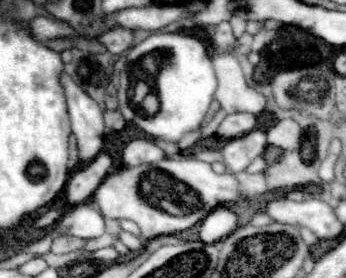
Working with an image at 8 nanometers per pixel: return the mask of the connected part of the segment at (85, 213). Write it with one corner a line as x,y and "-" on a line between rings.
88,202
70,208
56,224
56,228
66,230
66,236
76,238
98,238
104,234
102,214

